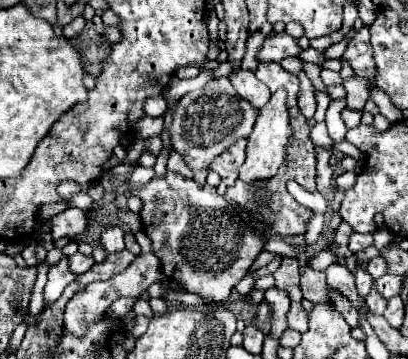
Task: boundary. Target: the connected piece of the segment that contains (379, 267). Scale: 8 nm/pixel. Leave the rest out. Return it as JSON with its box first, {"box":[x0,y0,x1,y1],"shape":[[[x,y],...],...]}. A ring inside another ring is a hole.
{"box":[367,258,387,280],"shape":[[[373,258],[373,260],[369,260],[367,262],[367,272],[377,280],[377,278],[381,278],[383,274],[387,274],[387,262],[383,262],[383,258]]]}

